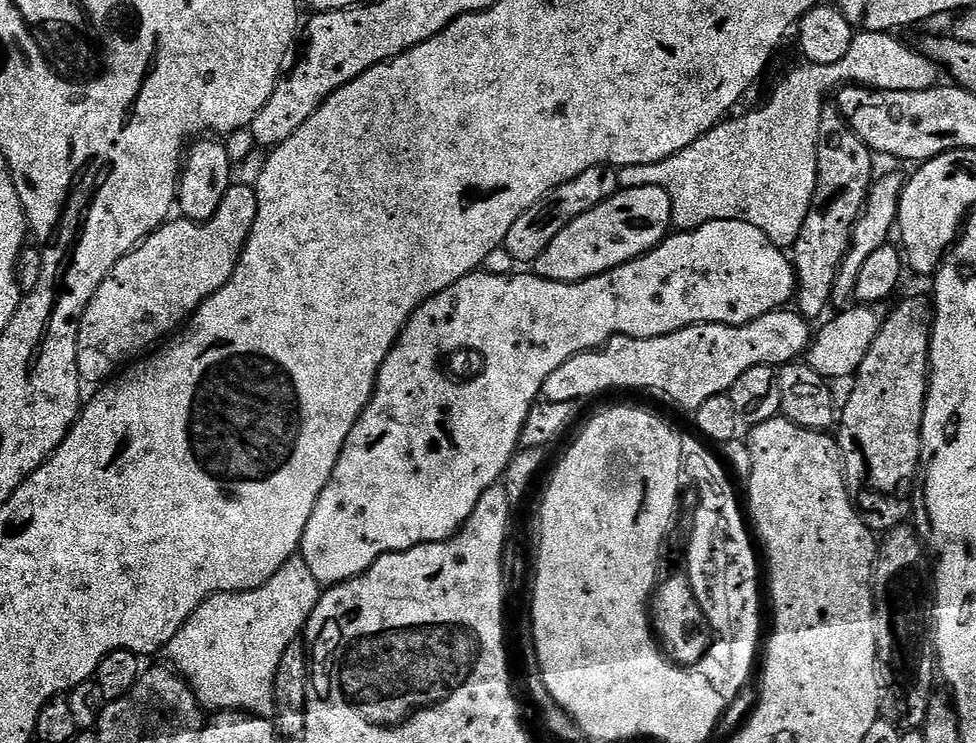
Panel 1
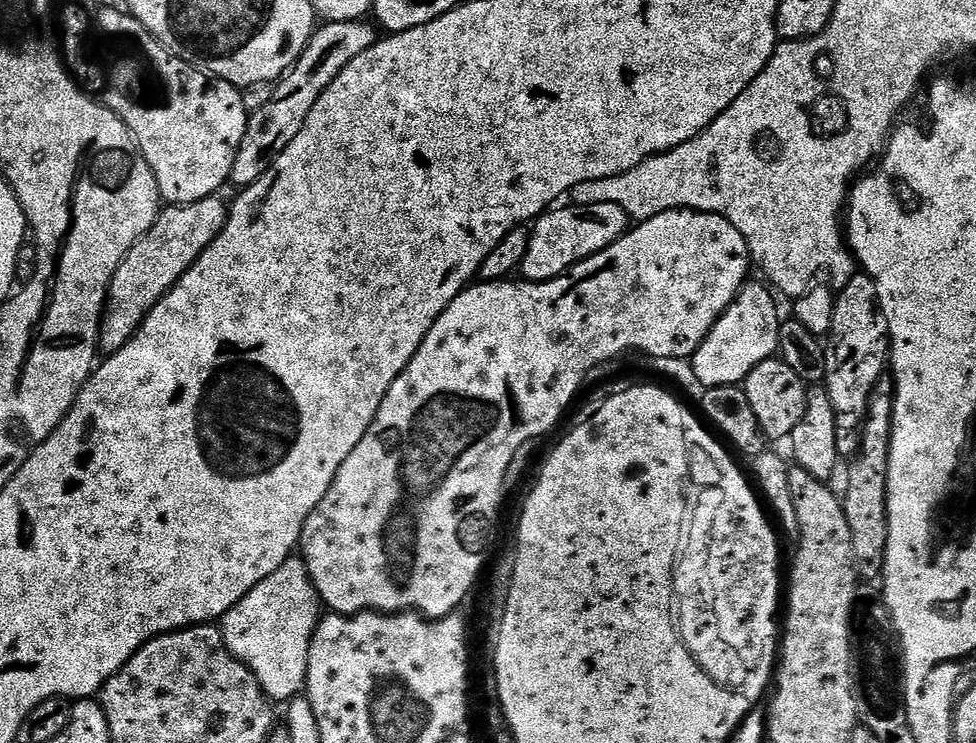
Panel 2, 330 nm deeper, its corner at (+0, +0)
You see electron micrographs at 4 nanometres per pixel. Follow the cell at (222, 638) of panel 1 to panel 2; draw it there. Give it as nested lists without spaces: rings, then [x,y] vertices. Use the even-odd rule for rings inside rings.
[[[292,555],[274,574],[262,578],[222,618],[222,644],[258,678],[269,701],[287,702],[305,691],[308,651],[316,625],[322,619],[322,601],[312,584],[304,557]]]

